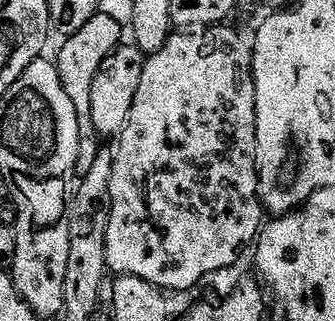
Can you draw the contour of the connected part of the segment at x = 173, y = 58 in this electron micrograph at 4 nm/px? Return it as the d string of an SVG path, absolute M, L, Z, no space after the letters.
M220 24L204 29L202 32L175 32L168 38L167 43L155 54L150 55L144 61L143 71L141 72L141 84L137 84L137 96L133 96L133 108L129 112L129 120L127 121L127 127L124 128L123 133L118 135L117 142L119 142L119 155L115 158L115 163L109 167L109 173L111 176L111 216L107 219L107 247L105 248L105 256L107 257L107 268L112 275L122 276L128 274L129 276L137 276L141 280L145 280L149 284L158 286L160 290L164 292L172 292L171 290L180 290L180 292L186 292L192 290L197 284L197 280L201 280L201 276L206 270L211 269L212 272L217 268L222 270L228 270L230 266L239 266L241 260L239 257L243 254L243 249L247 245L250 247L252 243L256 241L258 234L264 229L265 226L265 207L259 197L259 168L255 161L255 149L257 148L257 96L255 95L255 81L251 75L251 52L252 47L238 34L235 30L230 30L230 25Z

